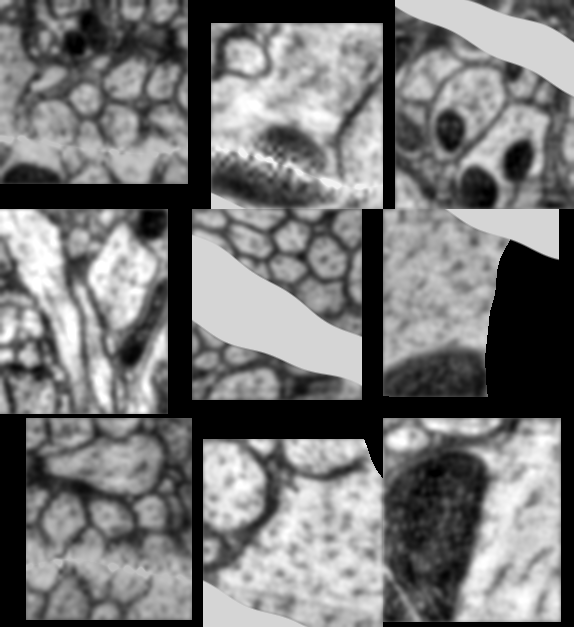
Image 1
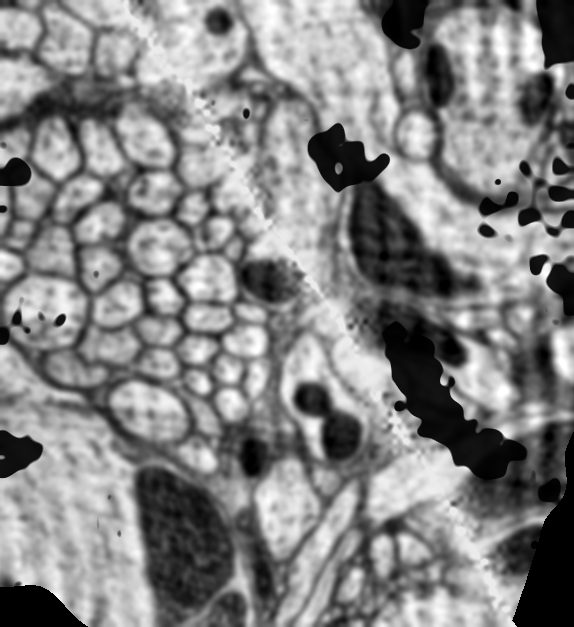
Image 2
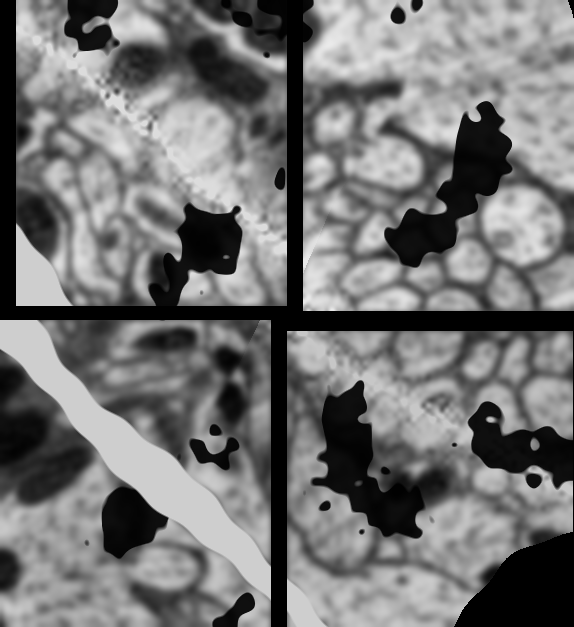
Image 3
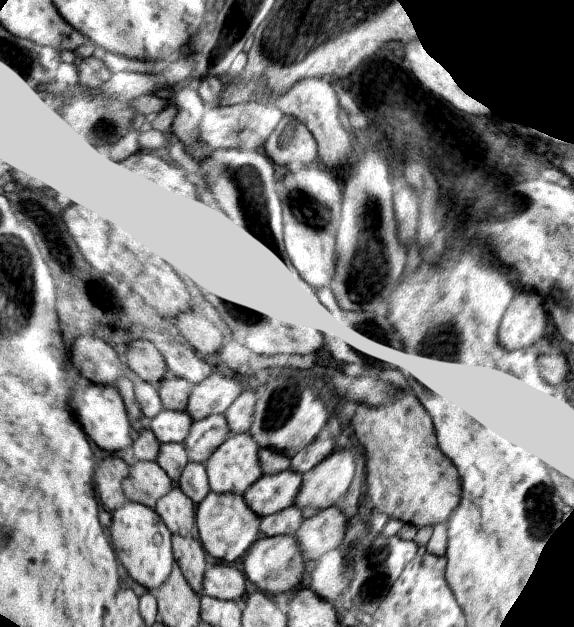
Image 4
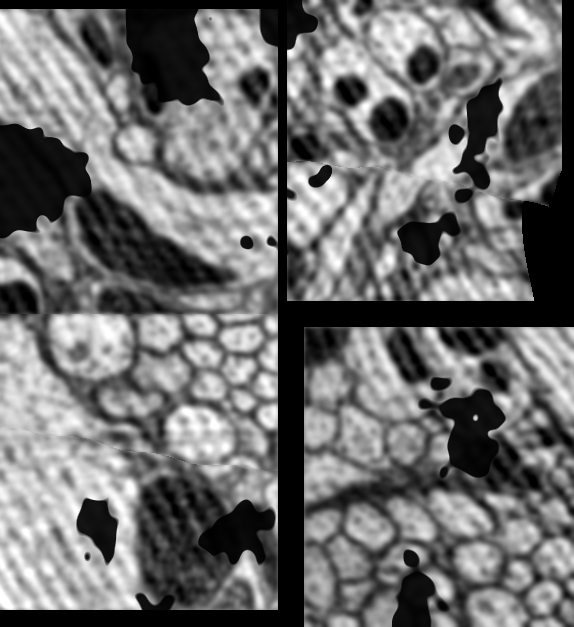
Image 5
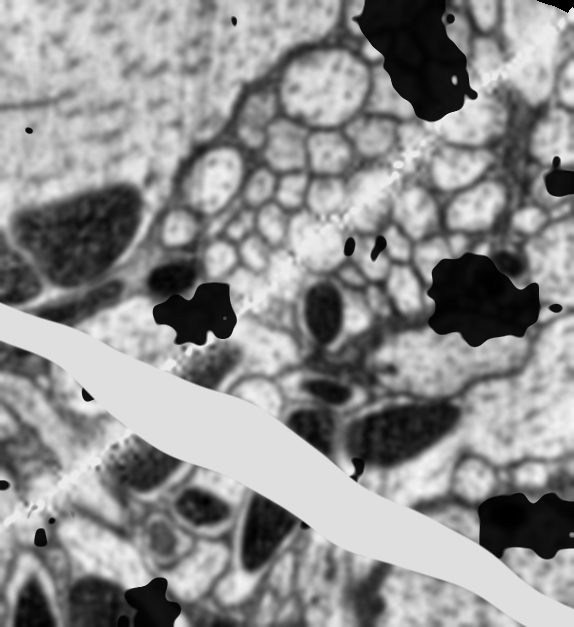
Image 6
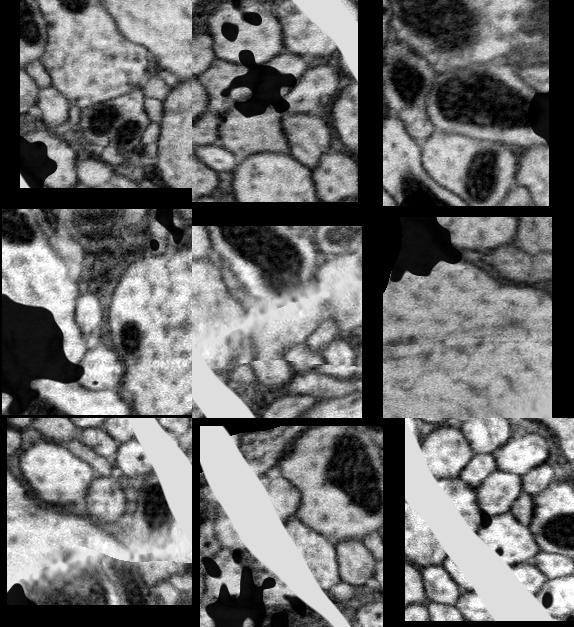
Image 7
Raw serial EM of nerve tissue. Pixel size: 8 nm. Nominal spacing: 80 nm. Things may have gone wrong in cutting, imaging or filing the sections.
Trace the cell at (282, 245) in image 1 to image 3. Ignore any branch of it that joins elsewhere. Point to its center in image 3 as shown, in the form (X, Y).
(428, 274)

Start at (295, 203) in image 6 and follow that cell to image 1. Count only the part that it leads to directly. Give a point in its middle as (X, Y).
(287, 269)

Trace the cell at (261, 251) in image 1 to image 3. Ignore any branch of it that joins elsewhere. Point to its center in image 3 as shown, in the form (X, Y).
(368, 275)

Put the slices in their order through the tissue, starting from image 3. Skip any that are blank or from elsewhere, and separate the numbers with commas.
3, 4, 7, 6, 2, 5, 1

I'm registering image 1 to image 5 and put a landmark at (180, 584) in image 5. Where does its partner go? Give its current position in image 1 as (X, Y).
(429, 568)

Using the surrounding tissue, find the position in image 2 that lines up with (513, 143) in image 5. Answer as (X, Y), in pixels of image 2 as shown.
(477, 497)

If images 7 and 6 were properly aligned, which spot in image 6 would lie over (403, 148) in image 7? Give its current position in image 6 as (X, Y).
(281, 363)

